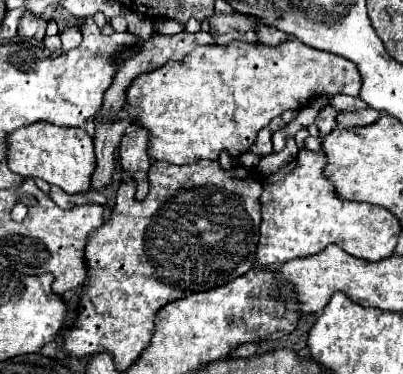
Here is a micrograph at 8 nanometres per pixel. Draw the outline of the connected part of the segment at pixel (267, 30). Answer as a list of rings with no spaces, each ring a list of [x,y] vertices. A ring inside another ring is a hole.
[[[262,22],[258,24],[258,36],[260,36],[260,42],[262,42],[262,44],[272,44],[272,46],[290,40],[290,36],[288,36],[286,32],[280,32],[280,30],[276,30],[276,28],[270,28],[270,26],[262,24]]]

